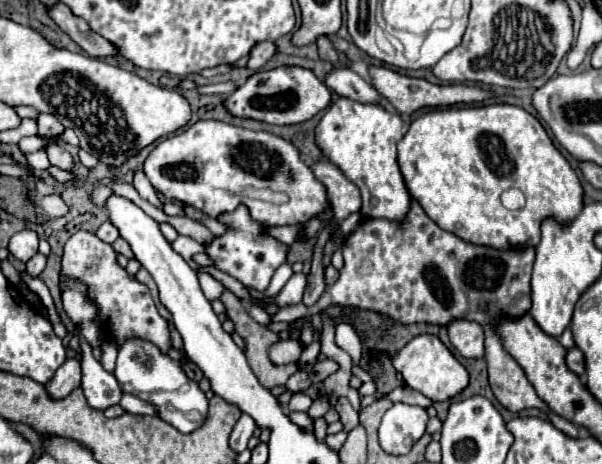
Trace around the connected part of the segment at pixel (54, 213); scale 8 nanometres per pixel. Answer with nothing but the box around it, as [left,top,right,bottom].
[29,187,67,217]

